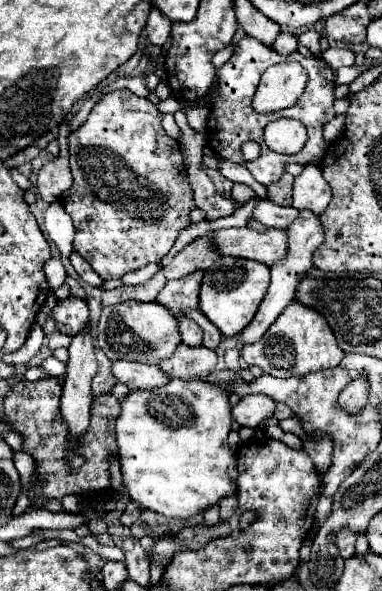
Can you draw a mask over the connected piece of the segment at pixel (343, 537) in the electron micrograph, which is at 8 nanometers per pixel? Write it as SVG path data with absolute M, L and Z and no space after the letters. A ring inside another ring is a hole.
M337 530L335 546L337 546L341 558L351 558L355 554L355 540L357 540L355 532L351 532L351 530Z

